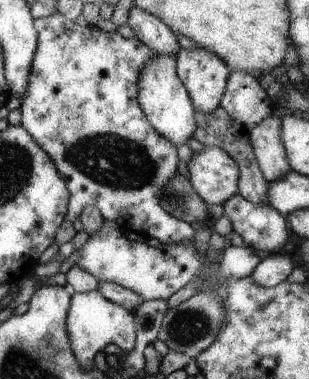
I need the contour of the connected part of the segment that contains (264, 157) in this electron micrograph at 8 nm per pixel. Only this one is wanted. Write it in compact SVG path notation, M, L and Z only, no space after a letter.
M275 115L249 128L254 157L268 182L280 180L288 172L292 172L280 140L280 128L280 118L276 118Z

